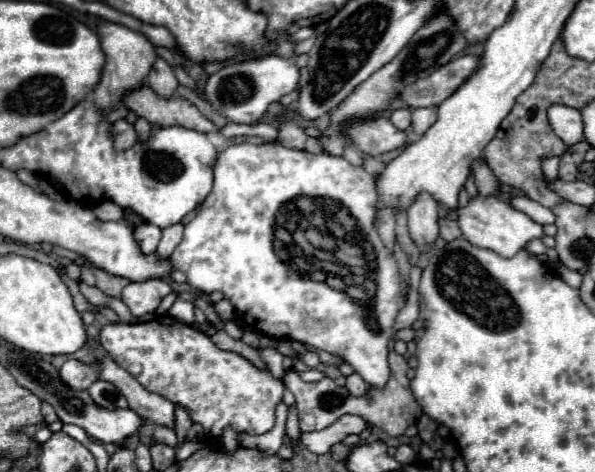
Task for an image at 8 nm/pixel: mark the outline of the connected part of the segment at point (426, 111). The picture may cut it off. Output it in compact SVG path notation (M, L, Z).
M432 106L432 108L416 108L412 110L412 130L416 136L424 134L438 118L438 108Z

